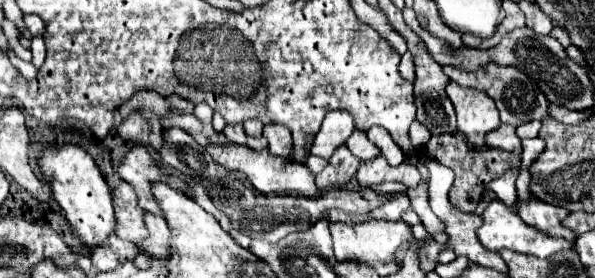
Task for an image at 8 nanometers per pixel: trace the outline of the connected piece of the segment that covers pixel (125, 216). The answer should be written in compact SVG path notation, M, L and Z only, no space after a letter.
M120 182L114 192L114 210L118 218L116 236L122 240L130 240L134 244L142 242L148 236L144 224L144 210L138 206L138 196L128 182Z

